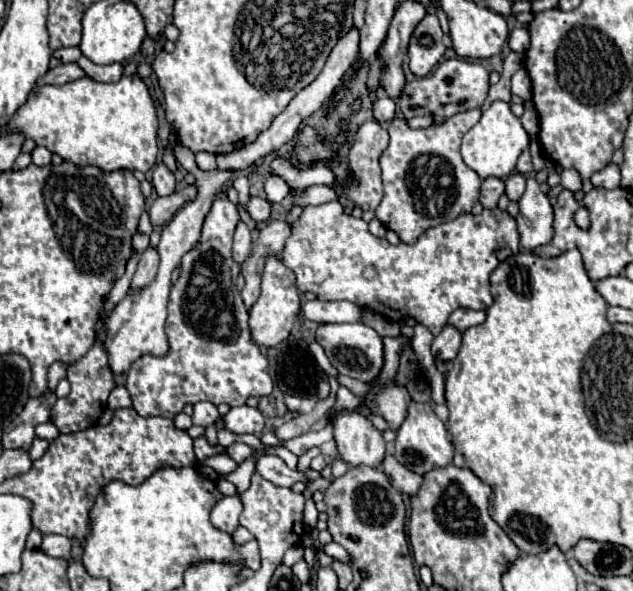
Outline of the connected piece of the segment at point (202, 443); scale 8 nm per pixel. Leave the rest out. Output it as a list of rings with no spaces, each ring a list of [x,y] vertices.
[[[197,437],[197,439],[195,439],[195,455],[197,455],[197,459],[205,459],[205,457],[211,457],[211,455],[221,453],[221,451],[223,451],[221,445],[211,447],[205,437]]]

